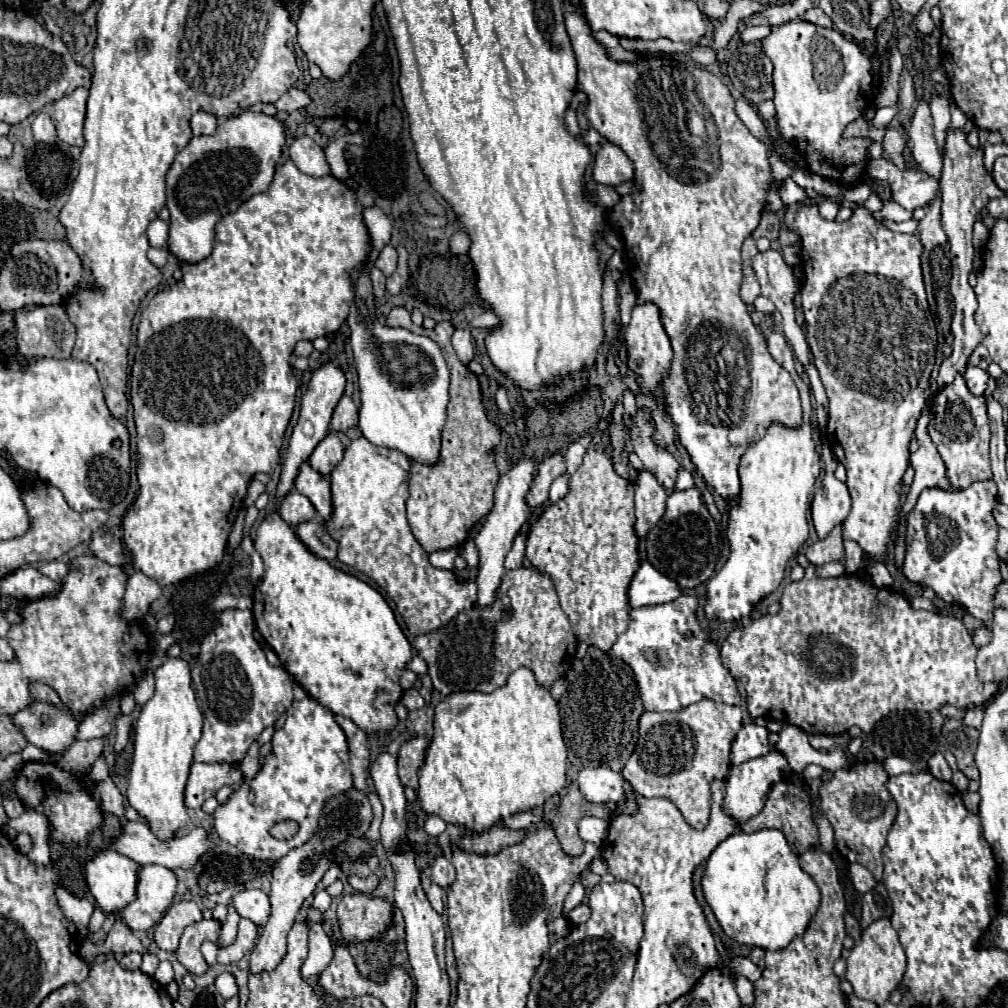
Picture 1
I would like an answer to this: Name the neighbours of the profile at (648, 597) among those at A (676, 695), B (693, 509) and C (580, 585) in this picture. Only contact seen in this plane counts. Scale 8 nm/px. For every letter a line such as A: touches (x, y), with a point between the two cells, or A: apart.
A: touches (658, 604)
B: touches (665, 574)
C: touches (629, 584)

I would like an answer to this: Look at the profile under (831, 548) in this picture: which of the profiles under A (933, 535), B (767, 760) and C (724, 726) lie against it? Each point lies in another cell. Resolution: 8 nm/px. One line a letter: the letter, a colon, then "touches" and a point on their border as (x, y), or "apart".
A: apart
B: apart
C: apart

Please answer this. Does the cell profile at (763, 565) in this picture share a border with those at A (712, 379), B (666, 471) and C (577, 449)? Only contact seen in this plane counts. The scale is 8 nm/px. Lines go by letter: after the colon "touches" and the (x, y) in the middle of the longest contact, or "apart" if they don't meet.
A: touches (773, 420)
B: apart
C: apart

